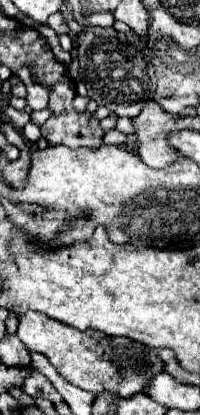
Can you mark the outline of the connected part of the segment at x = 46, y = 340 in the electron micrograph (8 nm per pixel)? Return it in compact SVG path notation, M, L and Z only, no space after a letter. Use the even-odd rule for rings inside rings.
M37 312L19 314L17 336L29 350L47 356L53 368L67 382L93 394L107 390L111 394L127 398L129 394L143 392L141 386L145 386L145 382L149 382L149 378L153 378L157 370L163 370L163 362L155 358L151 348L141 346L139 342L133 342L129 338L111 338L97 330L81 332Z

